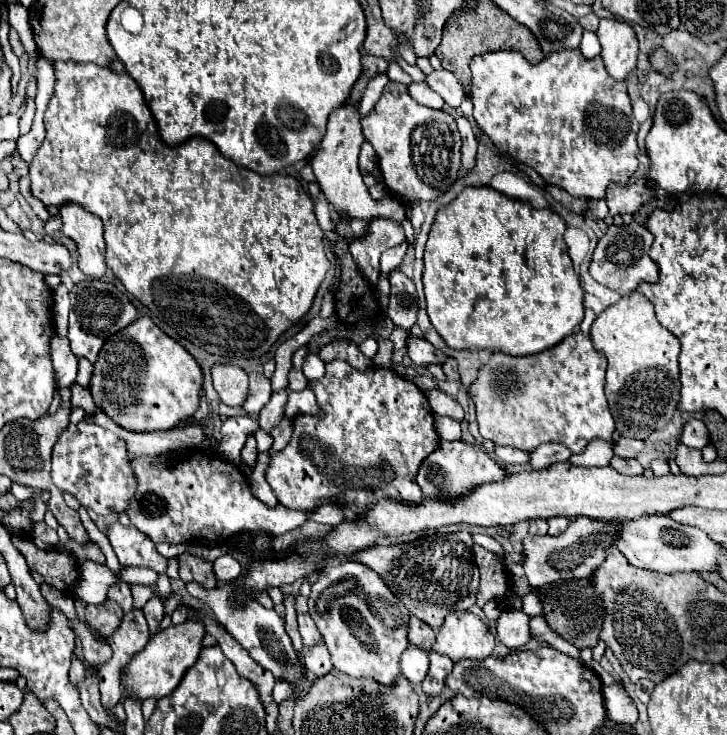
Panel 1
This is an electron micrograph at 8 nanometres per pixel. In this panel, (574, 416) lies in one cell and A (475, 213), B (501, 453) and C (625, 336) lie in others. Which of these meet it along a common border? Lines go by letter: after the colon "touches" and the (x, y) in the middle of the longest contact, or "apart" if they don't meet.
A: touches (537, 352)
B: touches (513, 447)
C: touches (605, 379)

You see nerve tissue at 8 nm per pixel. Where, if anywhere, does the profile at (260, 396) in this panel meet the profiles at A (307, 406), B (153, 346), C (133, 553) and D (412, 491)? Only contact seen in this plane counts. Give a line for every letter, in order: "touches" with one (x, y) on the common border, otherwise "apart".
A: apart
B: apart
C: apart
D: apart

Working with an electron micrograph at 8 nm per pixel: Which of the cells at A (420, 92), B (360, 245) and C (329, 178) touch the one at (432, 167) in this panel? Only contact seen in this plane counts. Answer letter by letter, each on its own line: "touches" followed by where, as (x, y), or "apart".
A: touches (421, 104)
B: apart
C: touches (398, 198)

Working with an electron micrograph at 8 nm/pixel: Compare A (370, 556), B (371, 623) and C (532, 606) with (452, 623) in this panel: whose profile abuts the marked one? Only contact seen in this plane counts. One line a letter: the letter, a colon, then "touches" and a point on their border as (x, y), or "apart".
A: touches (449, 614)
B: apart
C: apart

